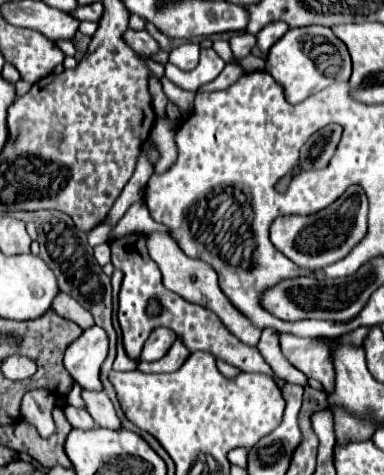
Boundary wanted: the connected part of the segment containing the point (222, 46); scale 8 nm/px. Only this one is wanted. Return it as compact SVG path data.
M221 39L215 41L215 43L213 43L213 49L217 51L217 55L219 55L225 63L233 63L233 53L231 53L227 41L221 41Z

